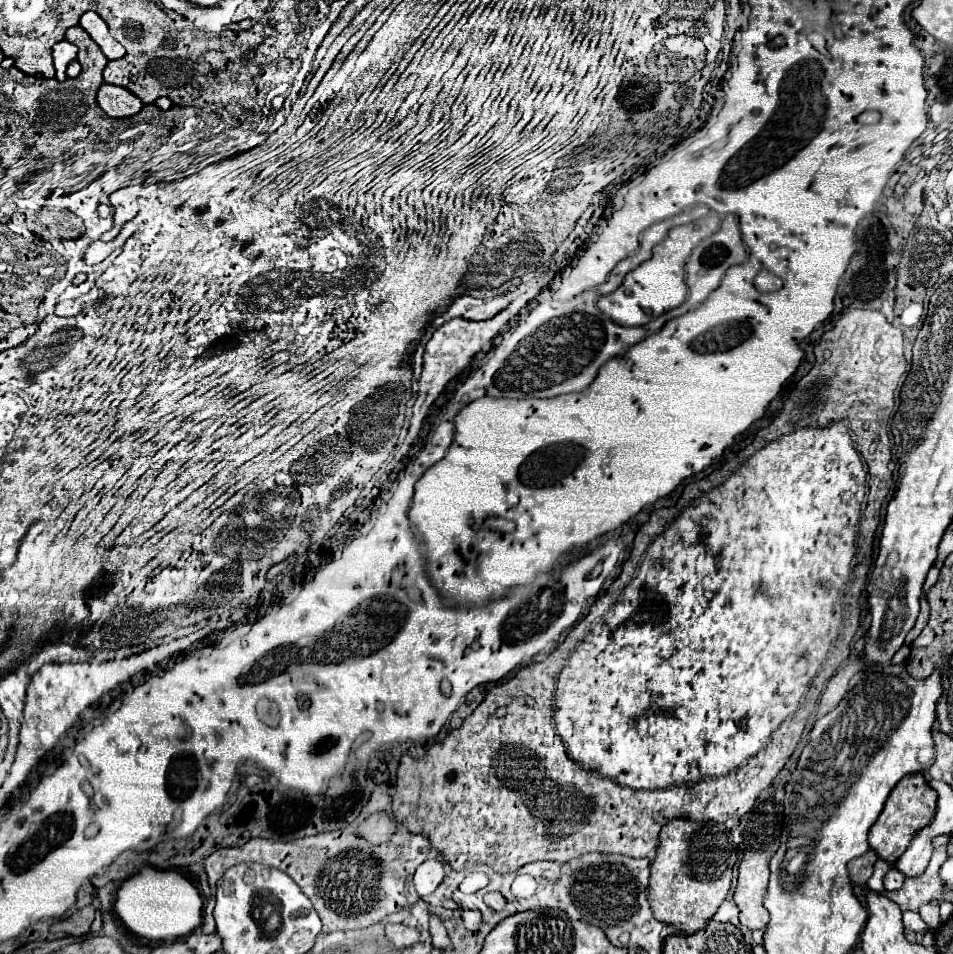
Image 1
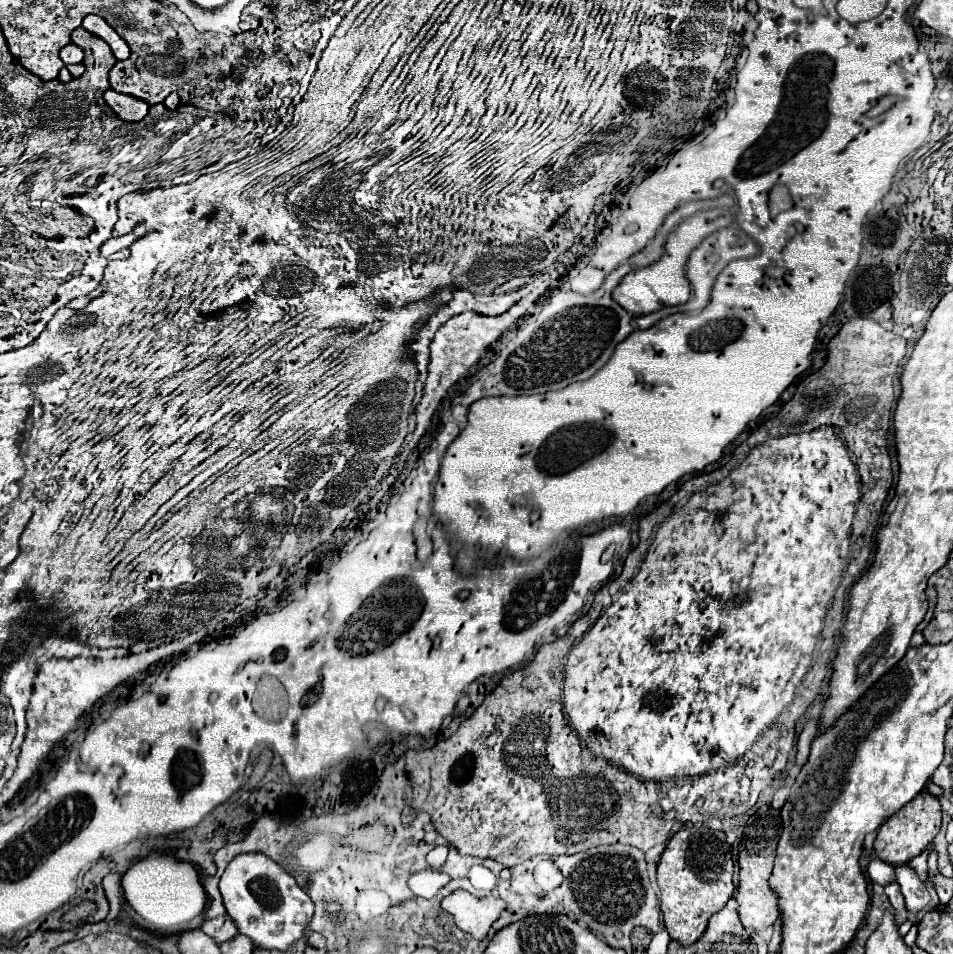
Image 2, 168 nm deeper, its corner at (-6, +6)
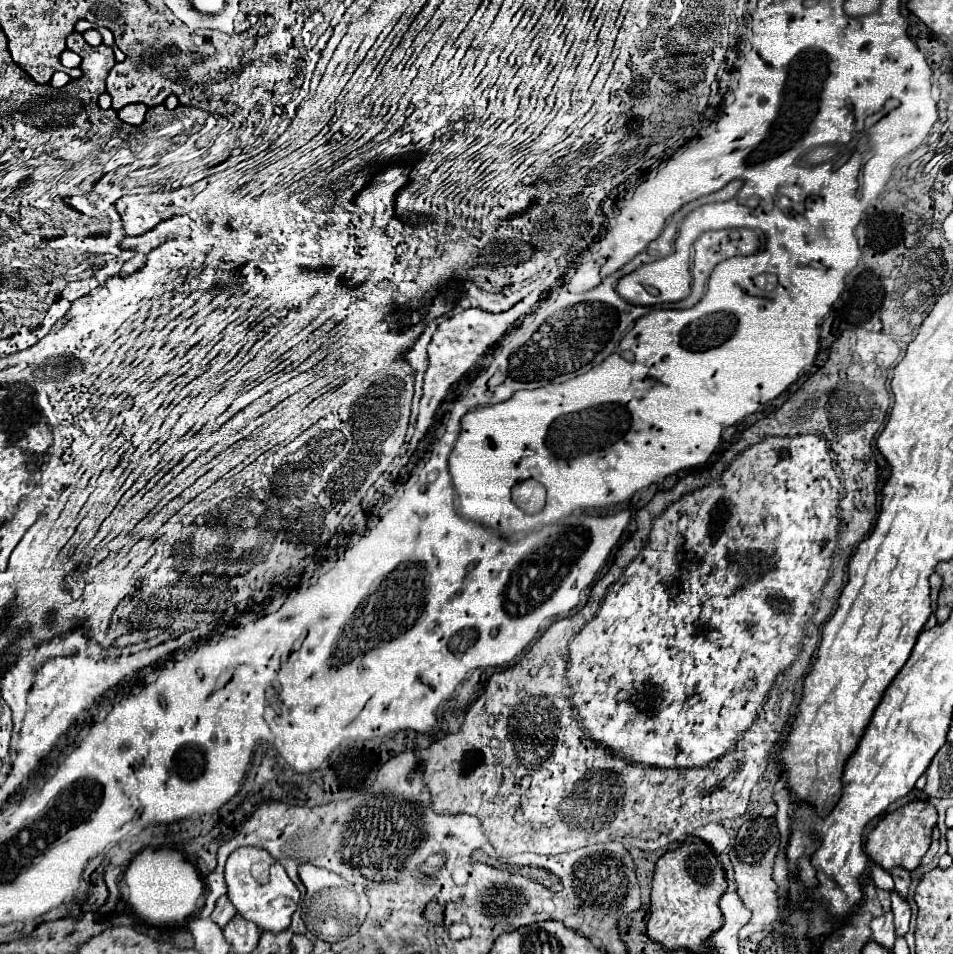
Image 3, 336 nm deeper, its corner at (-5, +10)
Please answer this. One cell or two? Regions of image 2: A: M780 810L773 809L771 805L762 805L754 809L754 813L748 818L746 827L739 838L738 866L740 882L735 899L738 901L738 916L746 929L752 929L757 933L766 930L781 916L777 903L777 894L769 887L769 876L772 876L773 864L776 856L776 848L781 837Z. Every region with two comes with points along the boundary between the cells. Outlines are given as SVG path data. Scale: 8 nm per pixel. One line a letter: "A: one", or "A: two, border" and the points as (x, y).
A: one

